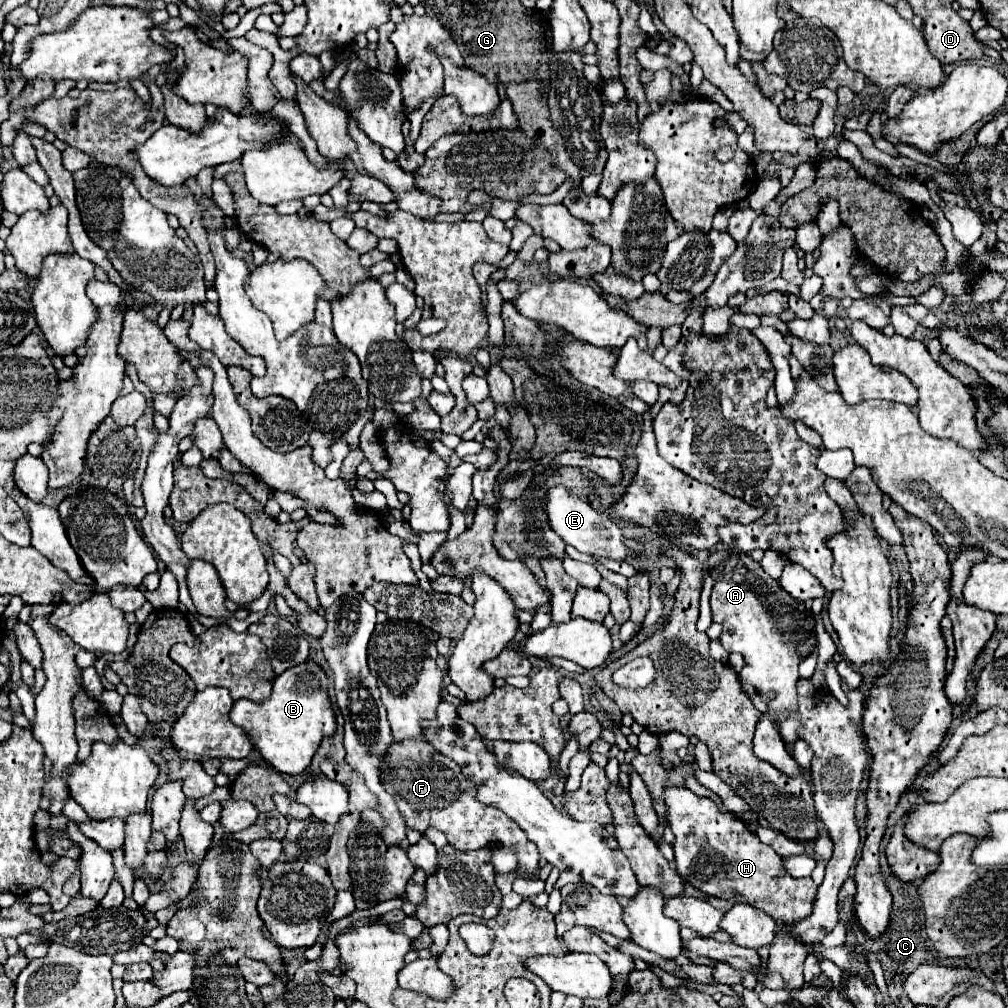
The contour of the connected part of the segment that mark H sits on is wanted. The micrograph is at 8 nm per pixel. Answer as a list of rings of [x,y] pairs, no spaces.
[[[669,785],[663,793],[665,799],[665,819],[675,835],[675,865],[677,873],[689,881],[693,887],[707,895],[719,895],[723,899],[745,895],[749,903],[775,921],[797,923],[811,915],[817,885],[813,879],[793,879],[783,869],[783,859],[773,851],[773,847],[759,841],[745,823],[733,815],[725,815],[719,807],[705,797],[697,797],[685,787]]]

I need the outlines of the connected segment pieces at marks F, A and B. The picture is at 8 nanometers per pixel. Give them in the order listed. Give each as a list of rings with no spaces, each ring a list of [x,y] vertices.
[[[405,739],[405,743],[393,743],[393,747],[389,747],[385,763],[381,763],[381,783],[385,783],[385,791],[393,795],[407,827],[419,833],[427,827],[437,827],[457,851],[473,851],[491,845],[515,847],[523,875],[533,877],[537,873],[539,851],[517,823],[503,811],[479,803],[475,799],[475,785],[463,777],[461,767],[437,753],[423,739]]]
[[[721,549],[709,555],[709,573],[715,581],[713,585],[713,593],[711,593],[711,609],[713,609],[713,621],[723,625],[723,635],[719,637],[723,649],[727,653],[741,653],[745,659],[745,667],[739,671],[739,677],[743,683],[751,683],[759,693],[775,693],[777,697],[771,701],[771,717],[779,717],[785,711],[789,713],[789,717],[785,721],[779,723],[779,733],[783,737],[783,741],[787,745],[793,745],[799,737],[797,737],[797,729],[801,727],[801,721],[797,719],[797,691],[795,691],[795,683],[799,679],[797,673],[797,665],[803,657],[807,657],[815,647],[817,647],[817,639],[815,639],[815,621],[809,613],[809,609],[805,607],[803,601],[793,599],[787,591],[781,589],[781,585],[771,579],[757,561],[753,561],[749,555],[733,551],[733,549]]]
[[[305,661],[275,677],[273,693],[263,703],[239,699],[231,707],[231,721],[239,725],[261,757],[279,773],[303,773],[319,749],[323,737],[335,733],[335,715],[327,695],[327,675],[313,663]]]

